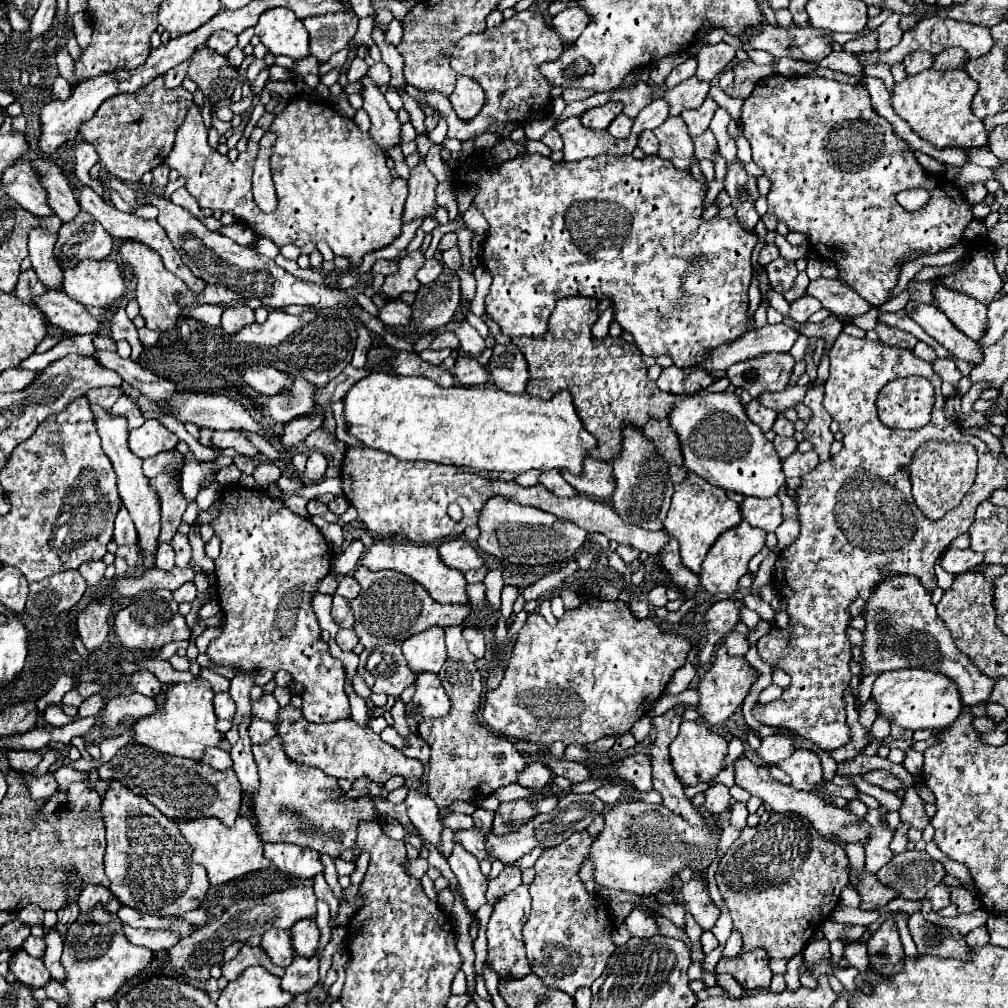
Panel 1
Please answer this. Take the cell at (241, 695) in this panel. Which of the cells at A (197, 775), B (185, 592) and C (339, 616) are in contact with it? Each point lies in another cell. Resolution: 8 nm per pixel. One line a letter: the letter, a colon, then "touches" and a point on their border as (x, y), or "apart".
A: apart
B: apart
C: apart

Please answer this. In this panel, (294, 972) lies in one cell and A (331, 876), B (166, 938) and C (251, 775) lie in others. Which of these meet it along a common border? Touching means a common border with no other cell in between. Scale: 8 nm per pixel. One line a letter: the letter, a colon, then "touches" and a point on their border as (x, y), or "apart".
A: apart
B: apart
C: apart

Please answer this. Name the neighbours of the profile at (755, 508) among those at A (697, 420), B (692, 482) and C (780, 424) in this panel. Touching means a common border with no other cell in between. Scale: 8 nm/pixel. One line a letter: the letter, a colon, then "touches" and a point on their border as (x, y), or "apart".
A: touches (760, 497)
B: touches (739, 512)
C: apart

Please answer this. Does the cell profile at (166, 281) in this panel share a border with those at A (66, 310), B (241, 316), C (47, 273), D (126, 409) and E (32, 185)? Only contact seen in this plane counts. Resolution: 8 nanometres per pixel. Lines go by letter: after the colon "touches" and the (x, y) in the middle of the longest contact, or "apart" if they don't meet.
A: apart
B: touches (235, 307)
C: apart
D: apart
E: apart

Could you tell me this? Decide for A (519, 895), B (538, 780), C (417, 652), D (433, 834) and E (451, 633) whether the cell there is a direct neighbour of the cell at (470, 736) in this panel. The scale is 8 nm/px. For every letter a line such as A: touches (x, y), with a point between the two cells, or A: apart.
A: apart
B: touches (521, 771)
C: touches (441, 665)
D: touches (435, 803)
E: touches (460, 660)

